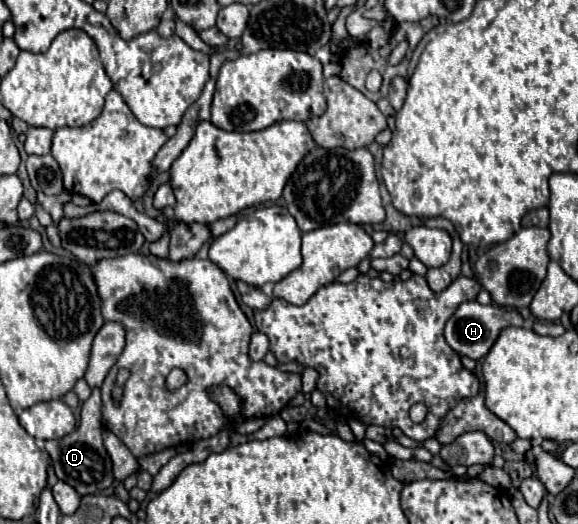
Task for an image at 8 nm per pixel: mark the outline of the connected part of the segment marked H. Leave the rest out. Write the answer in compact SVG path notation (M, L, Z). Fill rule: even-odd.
M467 301L467 303L459 305L459 309L449 317L449 321L445 325L445 339L447 339L447 345L457 355L477 361L487 355L487 349L491 349L491 345L495 343L495 337L499 337L501 329L505 329L509 325L517 325L517 327L523 325L523 319L517 311L499 307L495 303L481 305L479 301Z

